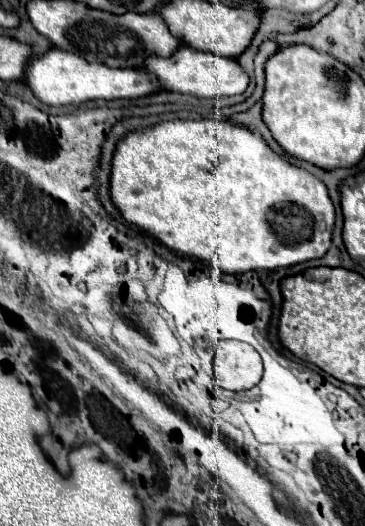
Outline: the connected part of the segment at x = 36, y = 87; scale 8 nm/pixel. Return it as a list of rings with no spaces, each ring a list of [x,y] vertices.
[[[56,47],[48,49],[44,55],[34,55],[26,63],[24,81],[34,97],[50,107],[80,105],[94,99],[136,99],[158,91],[156,81],[146,73],[140,73],[140,69],[112,69],[100,63],[88,63],[78,53],[68,53]]]

